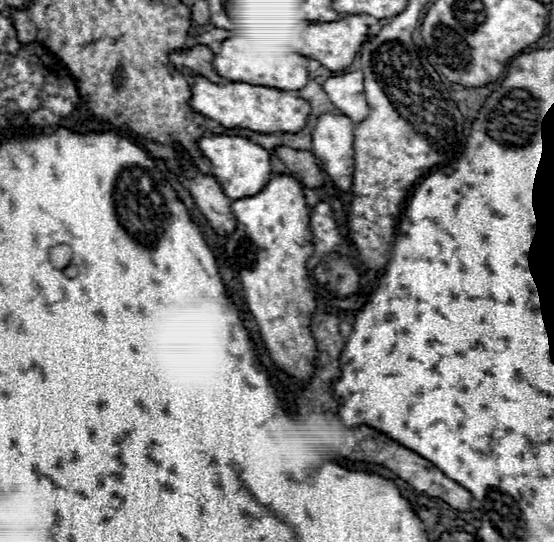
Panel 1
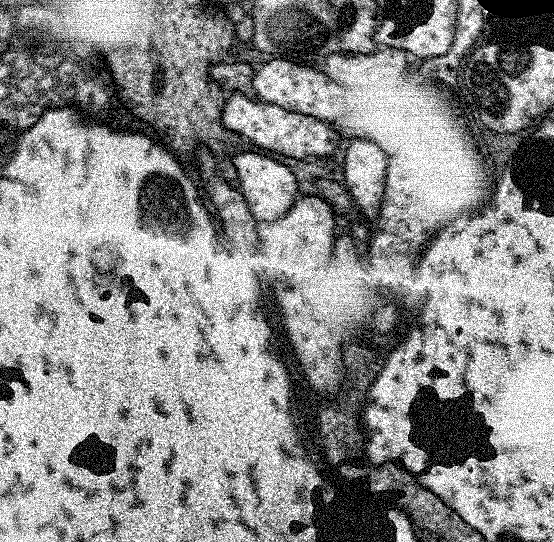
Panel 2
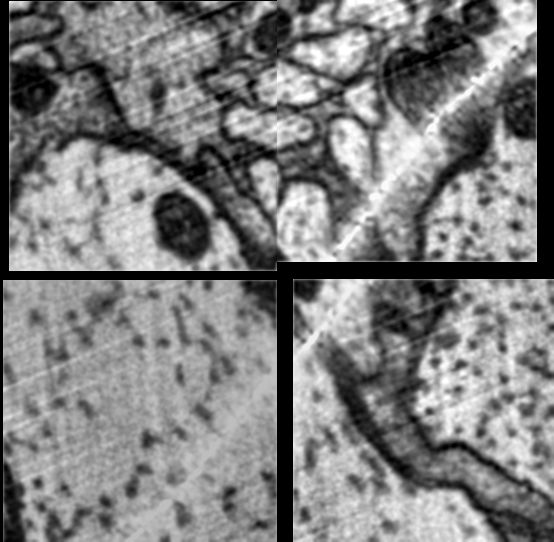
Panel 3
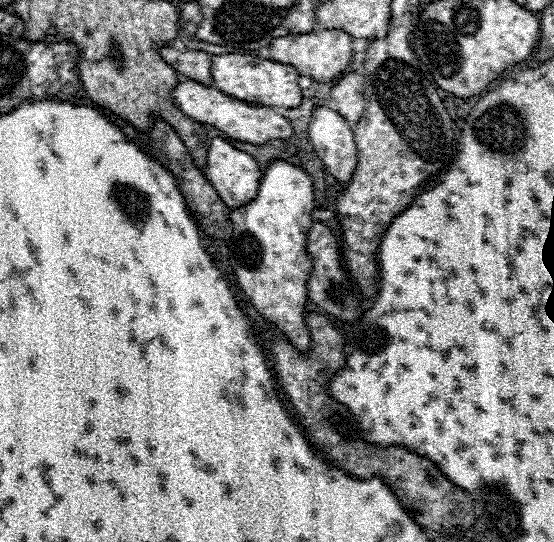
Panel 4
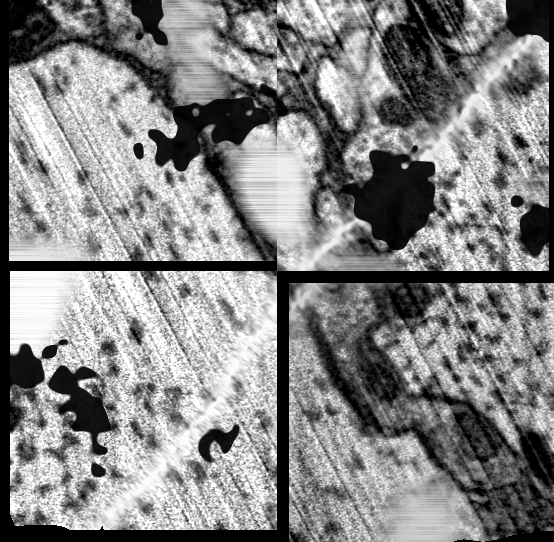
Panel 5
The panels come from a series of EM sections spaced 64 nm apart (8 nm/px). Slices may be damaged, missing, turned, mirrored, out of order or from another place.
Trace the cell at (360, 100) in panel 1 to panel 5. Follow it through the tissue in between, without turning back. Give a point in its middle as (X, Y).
(354, 51)

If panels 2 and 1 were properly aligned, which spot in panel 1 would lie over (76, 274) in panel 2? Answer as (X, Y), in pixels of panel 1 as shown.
(36, 270)

